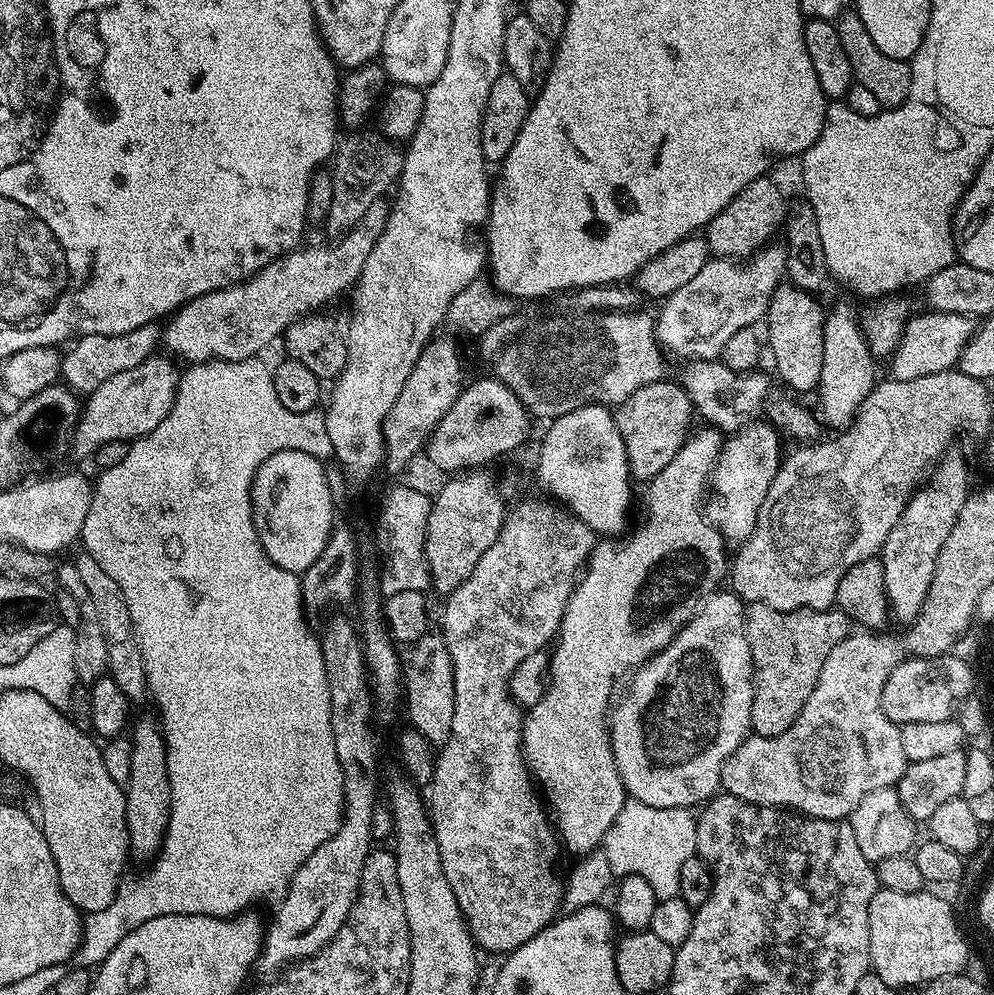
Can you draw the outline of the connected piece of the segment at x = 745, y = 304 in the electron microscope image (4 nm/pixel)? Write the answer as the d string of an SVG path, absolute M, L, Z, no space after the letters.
M780 242L769 243L743 262L727 258L709 259L690 282L674 290L659 305L661 306L660 317L658 315L655 317L654 327L661 349L669 357L670 355L677 356L680 362L717 359L720 351L726 346L727 340L734 334L738 334L738 330L752 328L755 320L765 319L770 306L770 298L776 287L785 279L785 266L786 250Z

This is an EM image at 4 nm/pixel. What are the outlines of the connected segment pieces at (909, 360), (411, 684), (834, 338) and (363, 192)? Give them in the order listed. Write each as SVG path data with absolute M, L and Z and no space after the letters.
M931 310L924 312L922 316L913 315L904 326L898 346L890 357L891 379L926 378L926 374L946 372L955 369L960 363L962 350L968 345L974 331L973 317Z
M429 634L411 645L407 652L402 664L402 704L408 707L407 723L432 745L442 746L454 726L454 662L450 650L444 637Z
M836 304L824 318L824 341L822 342L822 374L818 385L820 412L818 419L821 425L828 424L832 430L843 430L852 425L862 402L870 390L878 383L876 364L872 351L860 329L858 312L848 304Z
M358 130L348 135L350 137L337 145L333 155L330 170L333 198L324 228L334 238L343 236L356 224L363 223L367 219L370 206L399 181L401 170L404 168L404 152L397 143L387 139L379 131L364 131Z

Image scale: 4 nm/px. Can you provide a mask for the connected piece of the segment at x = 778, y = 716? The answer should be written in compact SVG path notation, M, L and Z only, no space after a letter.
M748 604L744 610L744 633L746 642L750 642L754 677L751 731L758 736L777 736L790 730L802 706L806 706L806 698L810 698L820 677L822 662L826 662L826 654L830 654L830 650L834 650L834 646L838 646L842 638L850 635L850 621L846 613L839 610L819 612L813 608L799 608L793 612L779 612L765 604Z

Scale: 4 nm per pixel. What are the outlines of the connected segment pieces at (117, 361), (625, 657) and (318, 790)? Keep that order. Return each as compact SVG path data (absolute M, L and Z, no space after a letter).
M156 322L138 326L138 330L130 330L130 334L90 334L73 339L60 358L60 380L77 394L93 392L106 378L114 378L114 374L122 374L122 370L131 370L138 362L146 362L157 351L161 340L162 328Z
M700 426L697 432L695 429L668 465L647 481L648 493L644 496L640 525L619 538L604 538L596 544L575 583L551 645L550 667L542 698L538 698L536 705L527 709L523 717L524 762L546 801L563 847L567 851L569 848L573 857L581 858L601 847L604 835L614 824L626 799L624 783L614 762L612 740L608 737L616 679L627 677L651 656L657 656L688 625L702 601L717 591L729 575L730 556L724 553L726 541L708 523L702 507L721 443L721 429L711 426Z
M264 358L239 360L238 362L207 360L201 364L188 364L185 369L180 372L180 385L176 388L176 397L172 403L170 414L166 414L166 418L162 418L162 422L158 422L158 426L154 426L154 430L150 430L150 434L140 436L136 440L131 441L128 445L126 458L122 458L122 462L118 462L118 466L110 466L103 469L99 473L100 477L95 477L90 510L86 514L85 522L88 524L116 524L116 552L120 552L120 568L128 568L128 580L136 580L136 596L144 596L144 592L152 592L152 612L140 612L140 632L144 632L144 636L140 636L138 646L142 650L142 662L146 666L150 700L156 703L156 708L160 711L158 719L160 729L164 731L164 741L166 742L166 766L168 767L168 777L170 778L172 809L170 810L168 829L164 835L164 846L160 849L155 859L151 861L151 864L153 863L152 869L149 872L142 873L141 876L134 877L133 880L125 879L120 887L116 889L114 902L110 902L110 906L106 906L106 910L90 912L83 917L80 945L76 947L74 957L74 964L77 968L95 969L110 954L110 950L114 950L114 946L118 946L118 942L122 942L122 938L126 938L126 934L130 934L130 930L138 930L138 926L142 926L142 922L150 922L150 918L162 918L166 914L231 918L243 913L245 910L251 909L248 908L251 904L260 904L263 900L268 904L273 903L272 905L275 905L283 900L284 895L288 893L288 887L294 878L294 874L298 874L298 866L302 866L302 862L306 862L306 858L310 858L310 854L314 854L314 850L318 850L318 846L322 846L322 842L330 839L338 830L340 823L344 821L344 779L342 778L342 770L338 762L338 754L334 752L334 730L330 730L330 690L326 686L326 666L322 662L322 650L320 649L317 633L315 631L312 633L308 629L307 622L309 623L309 621L306 619L304 610L304 599L300 589L300 576L295 572L282 570L274 562L270 562L270 558L264 555L262 542L258 538L256 527L252 524L252 483L254 482L254 474L258 470L258 466L262 466L262 462L266 462L266 458L270 458L270 454L281 452L282 450L302 450L303 452L309 452L311 456L321 458L332 456L330 434L326 434L324 412L320 410L310 412L286 410L286 406L282 406L282 402L278 402L278 394L274 390L272 368L270 364L264 361Z

